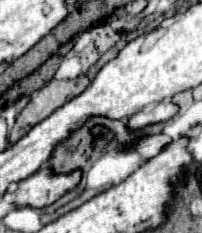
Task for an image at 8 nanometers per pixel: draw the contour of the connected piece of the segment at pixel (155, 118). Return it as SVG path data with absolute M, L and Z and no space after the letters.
M161 101L161 103L153 105L153 107L149 107L149 109L143 109L143 111L135 113L133 117L129 117L129 119L125 121L125 125L127 125L127 129L131 129L131 131L141 131L141 129L145 129L145 127L149 127L149 125L163 123L163 121L171 119L177 111L179 111L177 103L173 103L173 101Z

